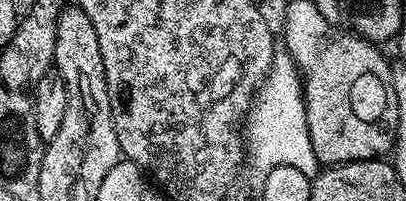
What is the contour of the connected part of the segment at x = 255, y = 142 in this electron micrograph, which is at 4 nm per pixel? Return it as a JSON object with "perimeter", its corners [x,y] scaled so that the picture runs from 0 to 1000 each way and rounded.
{"perimeter":[[[680,274],[677,303],[667,313],[667,358],[648,398],[648,433],[638,443],[618,522],[618,552],[608,562],[594,672],[603,701],[603,776],[616,831],[621,816],[623,831],[640,836],[640,861],[658,861],[682,826],[722,826],[724,841],[741,846],[741,861],[764,886],[786,856],[791,821],[781,766],[771,766],[771,706],[761,706],[761,627],[751,587],[751,507],[746,502],[746,398],[714,279]]]}

